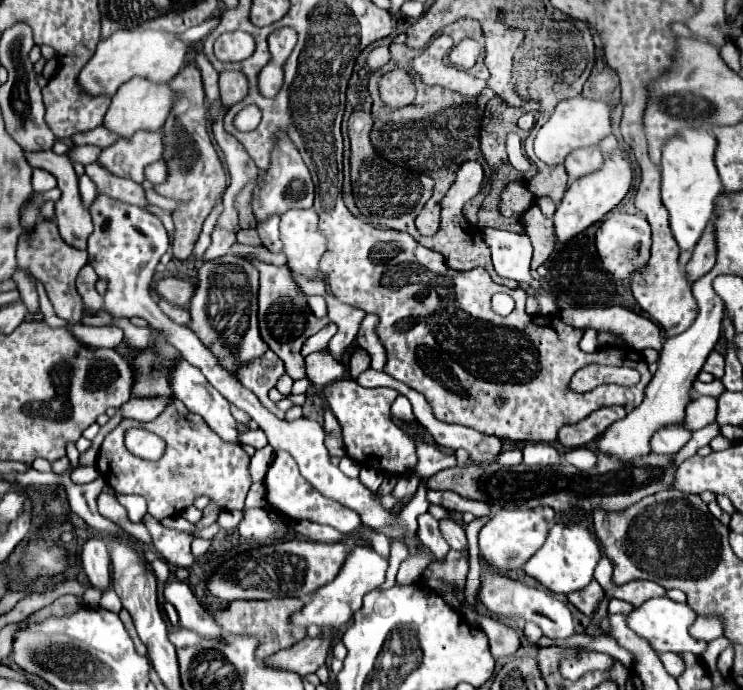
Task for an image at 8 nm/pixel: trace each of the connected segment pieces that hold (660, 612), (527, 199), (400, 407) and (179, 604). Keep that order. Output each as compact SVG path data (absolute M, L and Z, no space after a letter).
M666 596L662 598L650 598L648 602L644 602L640 608L634 608L628 614L628 626L632 626L632 630L640 636L644 636L646 640L650 640L652 648L662 654L662 652L676 652L676 654L684 654L684 652L692 652L696 656L700 656L706 648L704 640L696 640L690 634L690 626L696 620L696 612L688 606L688 604L680 604L674 602Z
M508 184L506 190L502 192L502 202L500 202L500 212L504 216L512 216L512 214L523 215L530 204L532 204L532 194L528 192L528 188L524 184Z
M400 394L400 396L394 400L394 404L392 404L392 418L394 418L396 422L408 424L408 426L412 426L412 428L416 428L416 430L422 430L422 428L418 428L418 422L416 422L416 418L414 418L414 414L412 414L412 406L410 406L408 398L404 398L402 394Z
M180 580L168 582L168 586L164 588L164 598L176 608L180 616L180 624L184 628L194 630L204 638L220 640L222 636L220 626L210 618L206 608L202 608L202 604L198 602L198 598L194 596L194 592L186 582L180 582Z

